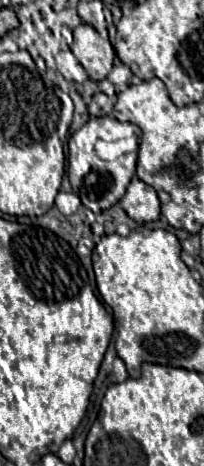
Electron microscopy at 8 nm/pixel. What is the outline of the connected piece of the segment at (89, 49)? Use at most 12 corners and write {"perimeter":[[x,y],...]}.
{"perimeter":[[76,27],[70,49],[92,81],[108,77],[116,54],[94,27]]}

